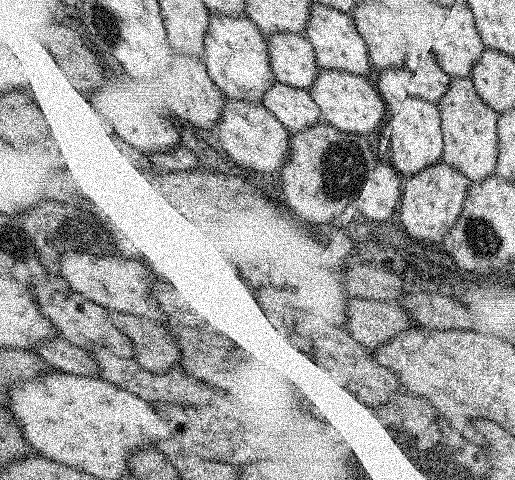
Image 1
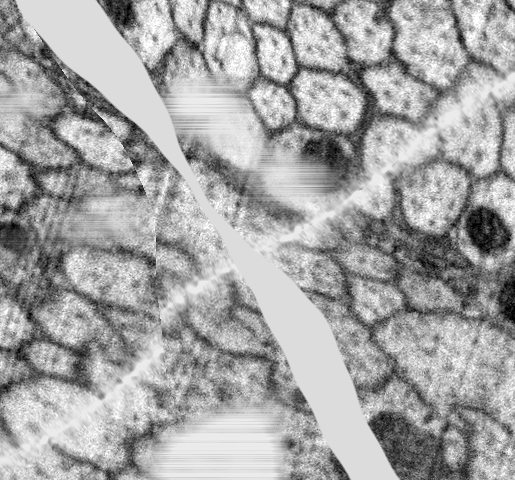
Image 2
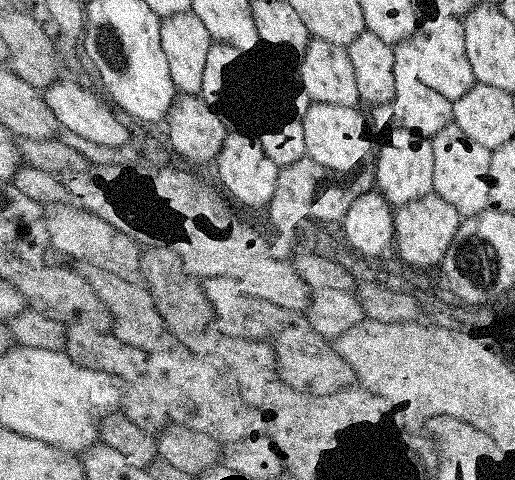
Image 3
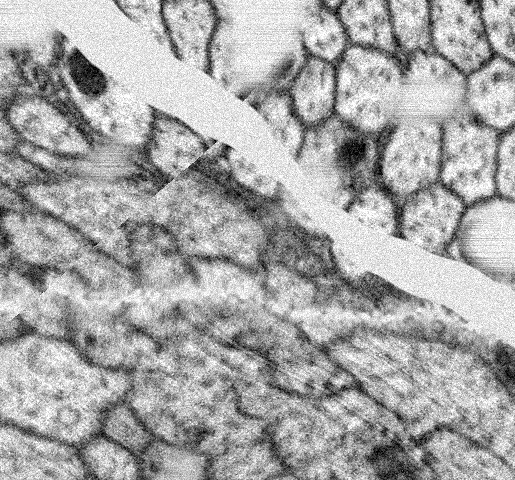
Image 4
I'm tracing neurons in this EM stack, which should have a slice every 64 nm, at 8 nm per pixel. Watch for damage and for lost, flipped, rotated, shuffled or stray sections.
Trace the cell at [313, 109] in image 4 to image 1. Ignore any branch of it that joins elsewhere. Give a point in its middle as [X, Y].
[297, 110]

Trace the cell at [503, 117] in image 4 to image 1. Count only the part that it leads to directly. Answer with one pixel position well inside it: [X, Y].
[499, 78]

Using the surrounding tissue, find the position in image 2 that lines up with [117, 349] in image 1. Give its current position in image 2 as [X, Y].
[123, 356]

